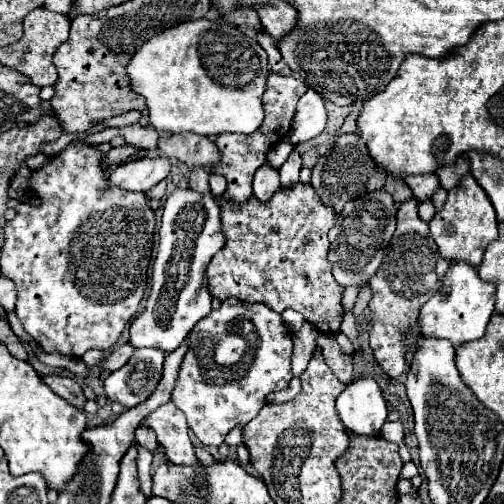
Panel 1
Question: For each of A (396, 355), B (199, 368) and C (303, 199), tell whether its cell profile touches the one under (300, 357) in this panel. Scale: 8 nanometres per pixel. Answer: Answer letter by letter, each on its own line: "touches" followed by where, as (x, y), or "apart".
A: apart
B: touches (291, 355)
C: touches (314, 326)

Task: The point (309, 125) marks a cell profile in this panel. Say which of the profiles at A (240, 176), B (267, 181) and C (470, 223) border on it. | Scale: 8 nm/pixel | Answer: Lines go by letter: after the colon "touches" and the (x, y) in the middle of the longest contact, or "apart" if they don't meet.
A: touches (294, 112)
B: apart
C: apart

